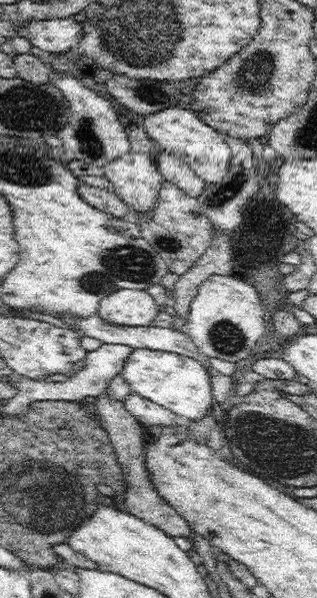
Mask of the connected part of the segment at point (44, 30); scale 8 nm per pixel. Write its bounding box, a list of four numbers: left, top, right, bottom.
[17,18,84,53]

